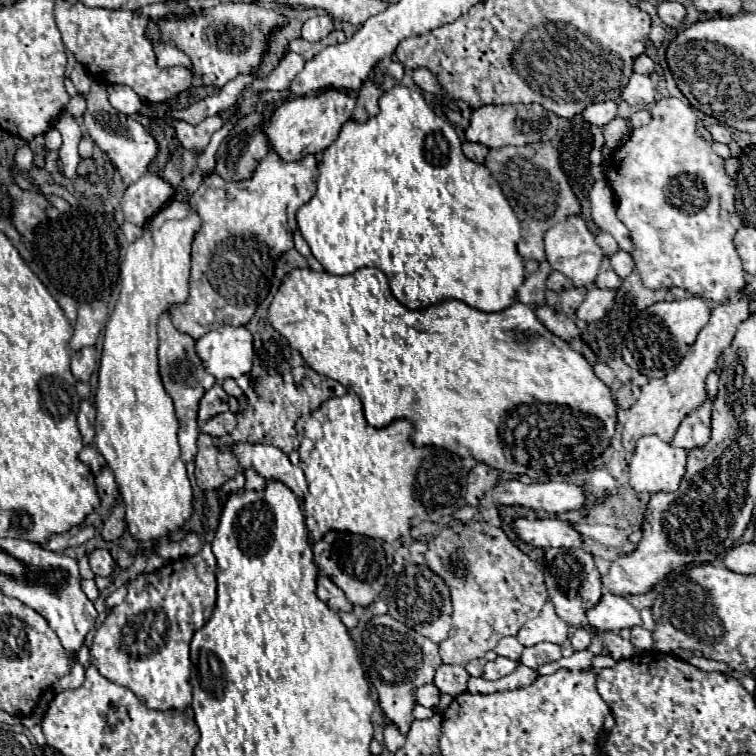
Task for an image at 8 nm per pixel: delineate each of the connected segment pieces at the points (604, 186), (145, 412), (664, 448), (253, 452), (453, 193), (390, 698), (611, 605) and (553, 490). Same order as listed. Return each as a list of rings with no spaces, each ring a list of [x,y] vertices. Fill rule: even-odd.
[[[606,180],[594,182],[594,186],[590,190],[590,204],[592,204],[592,220],[596,222],[596,226],[600,230],[610,232],[624,252],[632,252],[634,244],[632,244],[632,238],[630,238],[630,232],[616,218],[614,194],[612,194],[612,190],[610,190]]]
[[[182,144],[172,152],[164,166],[162,178],[172,186],[174,196],[158,210],[144,226],[144,232],[134,242],[126,244],[124,258],[120,266],[120,298],[110,314],[104,332],[104,348],[98,370],[98,390],[96,390],[96,438],[94,446],[104,456],[106,464],[114,472],[120,496],[126,504],[128,530],[138,540],[154,540],[162,534],[176,532],[186,518],[192,514],[192,486],[186,476],[186,466],[180,460],[178,448],[178,418],[174,412],[174,402],[166,392],[160,372],[158,372],[158,320],[164,312],[174,306],[184,304],[190,296],[190,246],[202,228],[202,218],[188,202],[188,194],[180,186],[182,180],[190,178],[198,170],[200,152],[186,150]]]
[[[642,436],[634,448],[634,454],[628,462],[630,468],[630,486],[636,492],[674,492],[686,472],[686,450],[674,448],[658,436]]]
[[[236,444],[234,454],[240,458],[240,466],[252,466],[260,476],[266,480],[280,480],[284,482],[298,498],[304,500],[308,494],[308,482],[300,466],[294,466],[288,456],[276,446],[264,444]]]
[[[394,86],[392,90],[388,90],[380,96],[380,112],[376,116],[370,116],[366,122],[356,122],[354,118],[348,120],[342,126],[340,136],[322,152],[322,156],[318,160],[316,186],[318,186],[318,190],[316,190],[314,198],[298,210],[296,220],[298,220],[298,228],[304,236],[304,240],[308,242],[312,254],[330,274],[350,274],[364,266],[380,268],[388,278],[394,298],[410,310],[428,308],[428,306],[440,304],[444,300],[460,300],[482,312],[500,312],[514,302],[516,292],[524,282],[524,260],[516,252],[516,240],[520,238],[520,222],[518,222],[514,210],[510,208],[508,200],[504,198],[498,182],[492,178],[492,172],[484,164],[476,164],[464,156],[462,142],[460,142],[456,130],[428,106],[428,102],[424,100],[424,96],[420,92],[410,90],[406,86]]]
[[[390,614],[374,616],[366,630],[362,632],[362,662],[366,666],[368,678],[378,690],[380,706],[388,720],[392,720],[400,732],[406,734],[412,718],[412,708],[416,704],[414,688],[422,684],[432,684],[436,668],[442,664],[438,656],[438,644],[434,644],[430,638],[416,634],[406,624],[394,620]]]
[[[606,592],[600,602],[586,610],[586,620],[596,630],[620,632],[622,628],[632,628],[642,624],[638,610],[624,598],[612,592]]]
[[[506,480],[498,482],[496,490],[488,496],[494,498],[496,504],[526,506],[548,514],[582,510],[588,500],[584,488],[570,482],[534,482],[526,486],[518,480]]]

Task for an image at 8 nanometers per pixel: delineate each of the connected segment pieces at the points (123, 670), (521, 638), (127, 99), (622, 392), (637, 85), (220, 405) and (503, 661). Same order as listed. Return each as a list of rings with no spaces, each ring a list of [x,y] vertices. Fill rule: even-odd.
[[[210,544],[190,558],[166,562],[160,570],[140,574],[128,584],[128,594],[120,606],[114,606],[98,628],[90,646],[90,662],[98,672],[128,690],[132,690],[148,708],[154,710],[186,710],[192,702],[190,686],[190,640],[198,628],[202,628],[212,616],[216,604],[216,558]]]
[[[546,602],[542,612],[524,624],[516,638],[524,646],[534,646],[540,642],[562,644],[568,638],[568,634],[570,634],[570,624],[556,614],[552,602]]]
[[[122,84],[108,86],[108,102],[112,108],[116,108],[122,114],[136,114],[142,106],[140,96],[130,86]]]
[[[628,382],[614,392],[614,400],[616,400],[616,406],[618,410],[628,410],[634,402],[636,402],[637,397],[640,394],[640,388],[631,382]]]
[[[632,74],[628,86],[622,92],[622,98],[630,106],[648,106],[654,102],[654,96],[656,96],[656,88],[650,82],[650,78],[644,74]]]
[[[216,382],[200,400],[200,410],[198,410],[198,424],[202,426],[208,418],[228,412],[228,394],[224,388]]]
[[[498,656],[494,662],[488,662],[488,664],[486,664],[482,678],[484,678],[484,680],[498,680],[498,678],[510,674],[510,672],[516,668],[516,664],[518,664],[516,660],[508,660],[508,658]]]

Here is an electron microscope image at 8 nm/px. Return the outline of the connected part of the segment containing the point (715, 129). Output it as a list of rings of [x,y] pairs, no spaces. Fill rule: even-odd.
[[[714,124],[714,126],[710,126],[708,130],[710,130],[710,134],[712,134],[712,140],[714,140],[714,142],[724,142],[724,144],[730,144],[732,136],[730,136],[728,126],[724,126],[724,124]]]

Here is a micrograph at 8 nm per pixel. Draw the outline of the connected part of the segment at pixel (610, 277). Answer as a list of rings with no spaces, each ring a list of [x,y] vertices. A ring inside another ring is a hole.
[[[604,258],[604,260],[602,260],[602,266],[600,266],[600,272],[598,272],[598,276],[596,276],[596,286],[616,290],[616,288],[620,288],[620,284],[622,284],[622,280],[620,280],[620,278],[616,276],[616,272],[612,270],[610,260]]]

